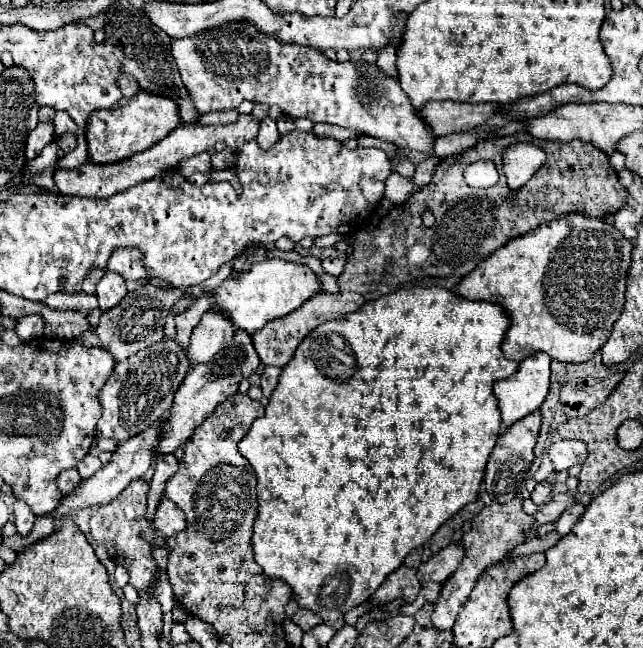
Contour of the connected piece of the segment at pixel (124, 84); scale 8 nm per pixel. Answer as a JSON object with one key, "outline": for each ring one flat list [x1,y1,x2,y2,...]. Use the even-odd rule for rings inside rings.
{"outline":[[120,72,120,76,118,76,118,88,120,88,120,92,126,96,126,98,130,98,130,96,134,96,136,92,138,92,138,82,136,82,136,78,132,78,130,74,124,74,124,72]]}

